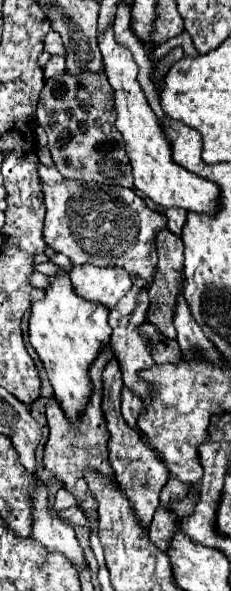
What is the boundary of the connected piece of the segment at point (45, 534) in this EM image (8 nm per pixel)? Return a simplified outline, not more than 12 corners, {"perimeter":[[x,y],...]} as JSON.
{"perimeter":[[47,486],[33,492],[33,540],[87,568],[75,530],[47,504]]}

